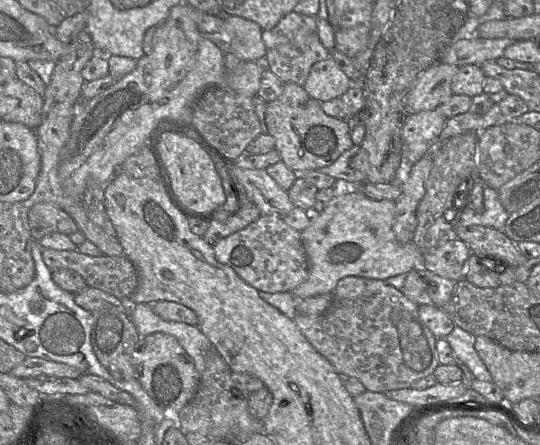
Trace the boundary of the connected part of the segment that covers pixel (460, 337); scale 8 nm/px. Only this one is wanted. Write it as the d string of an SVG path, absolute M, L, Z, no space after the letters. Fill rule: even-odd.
M454 326L452 332L445 337L450 344L456 361L466 365L477 380L491 382L492 377L475 350L476 336Z

